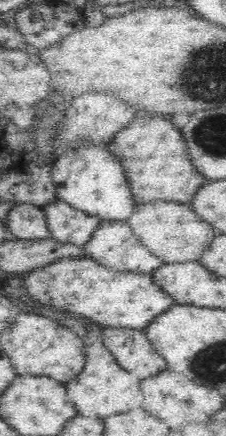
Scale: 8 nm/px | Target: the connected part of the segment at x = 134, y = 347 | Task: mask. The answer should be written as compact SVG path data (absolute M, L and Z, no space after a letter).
M119 328L119 330L105 330L103 340L114 358L127 370L139 374L141 378L153 376L159 370L168 369L168 362L149 341L144 329Z

